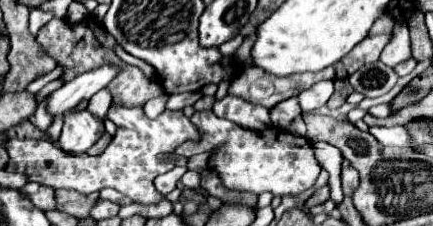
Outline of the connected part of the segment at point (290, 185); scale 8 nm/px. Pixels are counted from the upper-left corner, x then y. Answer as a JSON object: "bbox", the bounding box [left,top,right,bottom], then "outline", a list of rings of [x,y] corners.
{"bbox":[175,111,321,197],"outline":[[[197,111],[191,121],[201,133],[199,143],[185,143],[175,153],[183,157],[193,157],[203,151],[215,151],[211,155],[209,167],[219,173],[225,187],[239,189],[239,191],[253,191],[263,193],[269,191],[277,197],[285,195],[299,195],[305,189],[313,187],[321,167],[315,159],[313,147],[305,137],[291,135],[279,127],[269,127],[265,131],[251,131],[243,129],[241,125],[219,119],[213,111]]]}

